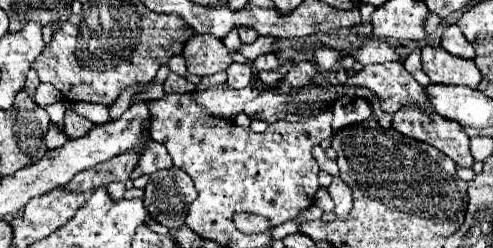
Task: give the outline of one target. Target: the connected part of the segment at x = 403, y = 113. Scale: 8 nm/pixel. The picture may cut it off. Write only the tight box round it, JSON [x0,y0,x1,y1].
[392,105,474,167]

